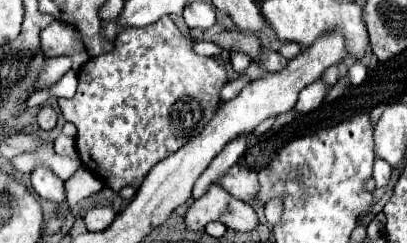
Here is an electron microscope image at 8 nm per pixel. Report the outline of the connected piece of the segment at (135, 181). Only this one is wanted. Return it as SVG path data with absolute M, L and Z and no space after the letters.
M169 16L159 18L145 28L125 28L109 54L91 58L79 70L77 94L69 100L59 100L59 108L67 122L77 126L77 152L83 166L99 176L105 186L119 192L123 186L139 188L149 170L169 154L177 152L191 136L215 116L219 108L219 92L227 84L225 66L213 58L199 56L191 50L191 40L185 38Z

